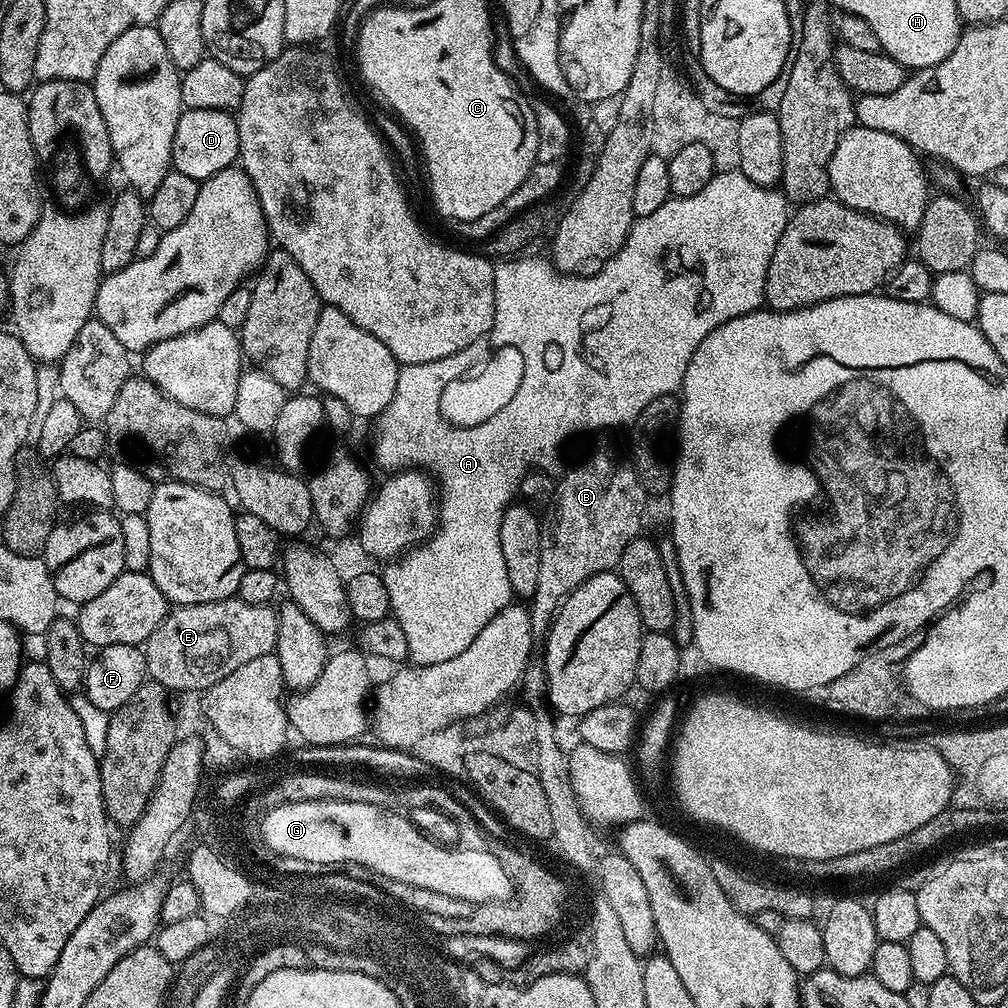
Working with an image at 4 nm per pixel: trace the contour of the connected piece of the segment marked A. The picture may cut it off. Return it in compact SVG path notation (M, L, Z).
M739 170L717 171L716 175L710 178L710 182L706 182L706 186L698 190L698 194L670 198L665 204L658 206L654 214L633 219L626 242L614 258L604 263L602 270L586 276L565 276L557 270L555 264L535 255L499 261L495 265L494 274L494 322L488 333L466 346L466 350L450 354L450 358L438 358L438 362L406 364L401 367L394 398L375 421L376 437L372 440L372 456L378 467L388 468L387 470L427 470L438 485L436 531L423 544L389 563L385 567L388 569L383 569L382 572L386 590L390 594L391 615L398 622L398 626L402 626L406 634L409 657L417 665L446 662L444 656L448 659L454 658L452 652L462 654L460 648L466 650L464 644L470 646L468 636L472 636L472 616L476 616L476 608L488 608L488 612L492 612L492 608L502 611L507 604L513 603L514 593L510 578L506 574L506 562L502 559L500 527L505 510L517 499L523 476L533 466L537 469L551 469L551 464L560 460L560 447L571 436L576 436L579 432L596 432L599 428L616 428L619 424L631 425L640 417L642 410L646 410L646 406L654 402L654 398L679 393L684 386L686 366L690 366L690 358L694 358L694 350L698 350L702 338L718 330L718 326L730 322L730 318L757 311L764 304L764 287L770 258L774 258L774 246L778 246L778 238L782 238L782 230L786 230L789 215L790 201L779 187L758 186L758 182L750 182L750 178L746 178L746 174Z

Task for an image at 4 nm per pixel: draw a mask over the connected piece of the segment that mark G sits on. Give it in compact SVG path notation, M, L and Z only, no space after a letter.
M310 800L294 802L293 804L277 804L275 808L269 808L264 812L258 832L263 836L263 847L272 851L276 856L289 856L290 858L302 858L306 862L322 863L326 865L359 865L362 869L368 869L371 873L384 877L385 881L391 882L396 886L412 886L425 887L429 894L437 892L440 896L449 896L452 900L462 900L467 904L495 904L504 902L513 895L514 885L512 883L512 875L502 866L502 862L496 857L495 851L482 848L483 846L465 846L466 848L443 848L440 844L435 844L432 840L427 840L410 821L404 816L399 816L396 810L389 810L387 807L378 805L368 805L366 802L346 801L346 800Z

